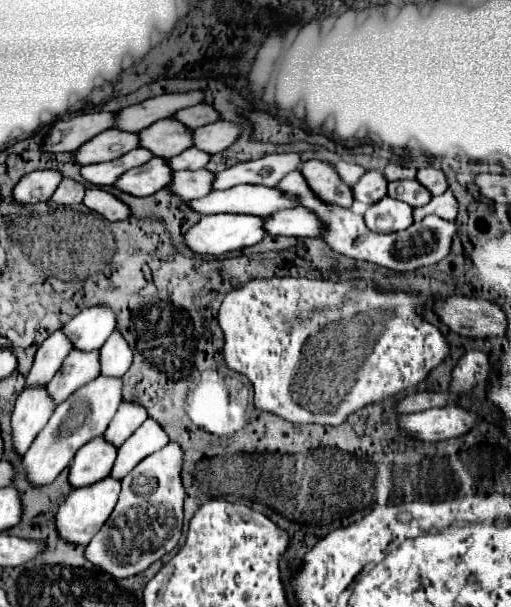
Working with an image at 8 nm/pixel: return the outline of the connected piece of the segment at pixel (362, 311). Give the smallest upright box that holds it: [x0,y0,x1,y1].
[217,276,451,426]

